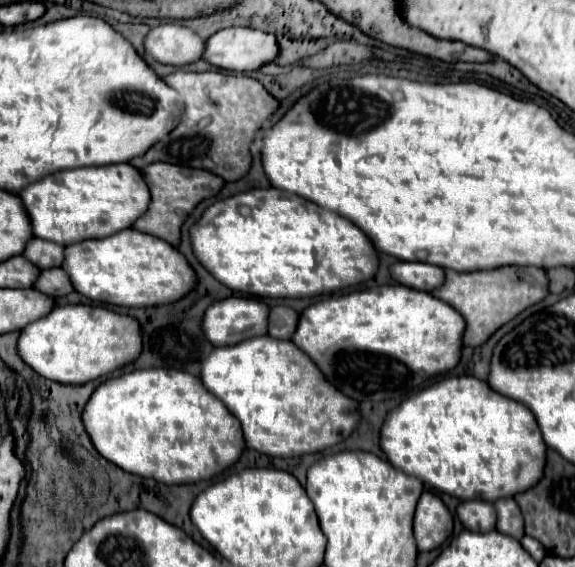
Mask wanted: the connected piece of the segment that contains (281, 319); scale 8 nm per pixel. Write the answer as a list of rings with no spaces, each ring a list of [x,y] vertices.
[[[271,307],[269,311],[269,327],[267,327],[267,335],[269,337],[277,337],[277,339],[289,339],[293,335],[293,329],[297,325],[297,311],[293,311],[291,307]]]

